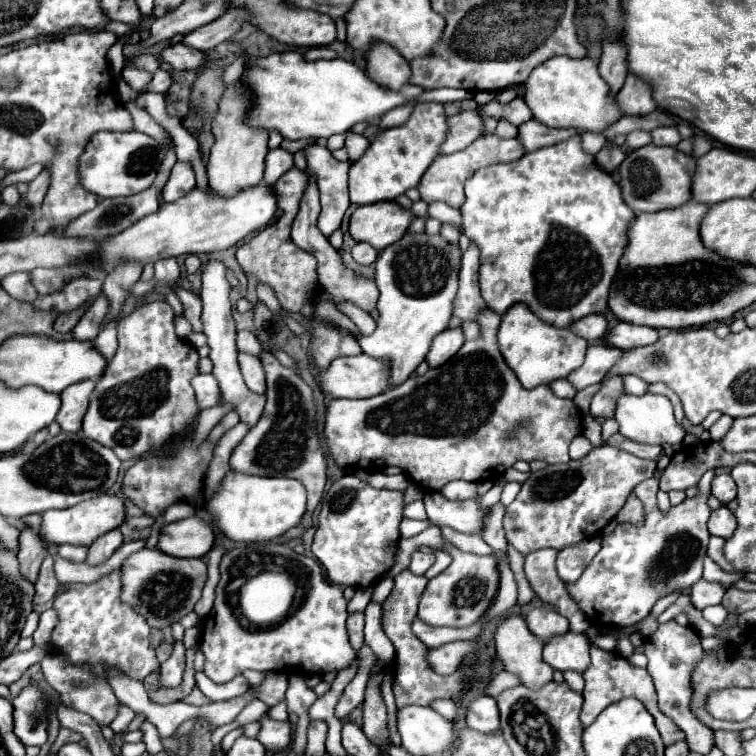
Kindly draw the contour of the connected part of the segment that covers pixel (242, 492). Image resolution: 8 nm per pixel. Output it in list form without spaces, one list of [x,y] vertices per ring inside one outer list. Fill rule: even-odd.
[[[230,470],[204,508],[226,538],[234,542],[266,542],[300,522],[306,512],[306,488],[294,478],[262,478]]]

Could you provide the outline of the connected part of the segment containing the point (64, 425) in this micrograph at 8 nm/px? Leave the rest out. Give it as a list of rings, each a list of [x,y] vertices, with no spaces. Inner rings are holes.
[[[82,380],[80,384],[72,384],[72,388],[66,388],[64,392],[60,392],[62,406],[56,416],[56,422],[64,432],[80,430],[94,386],[96,386],[96,380]]]

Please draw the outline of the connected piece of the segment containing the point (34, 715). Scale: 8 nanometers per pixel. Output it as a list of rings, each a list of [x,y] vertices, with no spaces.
[[[28,684],[14,700],[14,734],[24,746],[42,746],[48,740],[48,692]]]

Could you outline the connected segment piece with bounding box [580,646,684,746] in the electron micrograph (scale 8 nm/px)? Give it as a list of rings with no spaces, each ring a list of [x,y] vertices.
[[[592,646],[590,648],[590,658],[592,658],[592,664],[590,668],[584,672],[584,680],[586,680],[586,688],[584,688],[584,704],[582,704],[582,712],[580,712],[580,722],[582,726],[590,726],[596,716],[606,708],[610,706],[612,702],[618,702],[620,698],[624,696],[632,696],[632,698],[638,698],[646,708],[648,712],[654,716],[656,720],[656,728],[664,740],[664,744],[674,744],[676,740],[684,740],[684,732],[680,732],[680,728],[660,712],[658,704],[656,704],[656,690],[654,690],[654,682],[652,678],[648,676],[648,670],[646,668],[636,668],[632,664],[628,664],[626,658],[622,658],[618,652],[606,652],[598,646]]]

